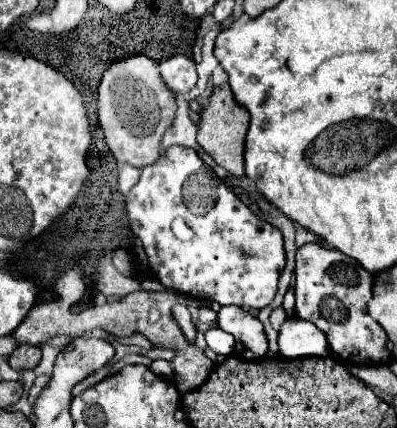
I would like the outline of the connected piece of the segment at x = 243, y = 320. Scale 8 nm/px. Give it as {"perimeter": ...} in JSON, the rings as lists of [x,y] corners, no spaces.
{"perimeter":[[[222,306],[216,323],[236,340],[236,354],[246,360],[258,360],[266,356],[268,342],[262,322],[240,306]]]}

